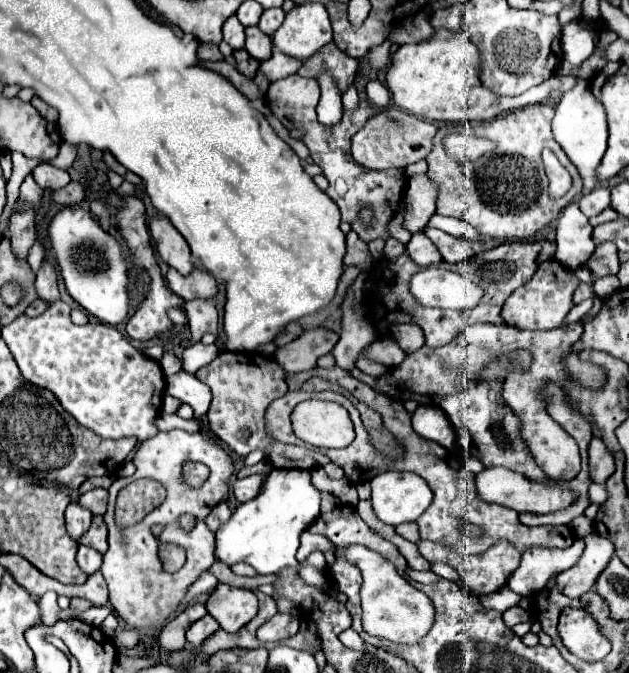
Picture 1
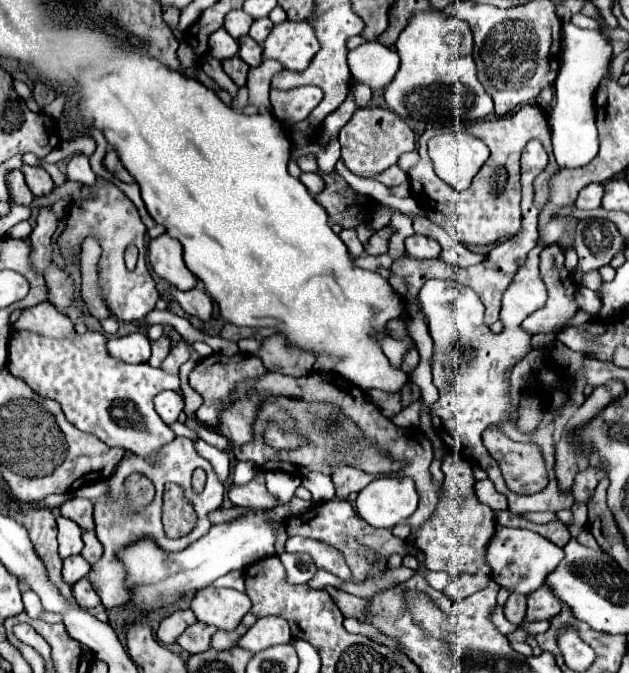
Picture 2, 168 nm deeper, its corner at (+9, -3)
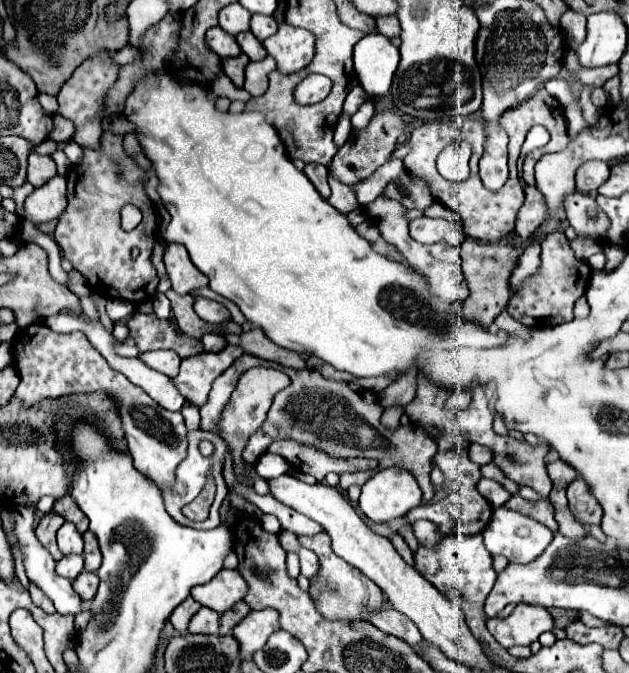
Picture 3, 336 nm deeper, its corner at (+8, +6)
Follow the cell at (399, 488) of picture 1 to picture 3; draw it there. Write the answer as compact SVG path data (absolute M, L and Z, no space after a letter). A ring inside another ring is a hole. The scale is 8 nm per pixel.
M399 467L373 474L361 488L359 508L373 522L391 522L403 518L411 508L421 504L421 488L415 476Z

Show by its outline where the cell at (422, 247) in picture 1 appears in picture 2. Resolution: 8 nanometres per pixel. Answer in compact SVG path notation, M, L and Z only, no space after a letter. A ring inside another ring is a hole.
M412 235L406 239L406 253L414 259L436 259L440 255L440 245L434 239Z

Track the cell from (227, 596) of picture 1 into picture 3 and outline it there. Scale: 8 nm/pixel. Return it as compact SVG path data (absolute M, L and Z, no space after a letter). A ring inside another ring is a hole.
M223 568L209 584L195 586L191 592L191 596L199 604L219 614L229 610L235 602L243 600L245 594L247 594L247 584L241 578L241 574L237 570L227 570L227 568Z

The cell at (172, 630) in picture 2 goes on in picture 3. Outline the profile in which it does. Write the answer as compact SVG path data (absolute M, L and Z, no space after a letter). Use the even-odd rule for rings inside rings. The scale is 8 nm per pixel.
M189 596L189 600L183 600L183 602L173 610L173 614L169 616L169 622L173 624L173 628L175 628L177 632L185 634L189 620L193 618L193 614L195 614L199 608L201 608L201 604L197 604L197 602Z

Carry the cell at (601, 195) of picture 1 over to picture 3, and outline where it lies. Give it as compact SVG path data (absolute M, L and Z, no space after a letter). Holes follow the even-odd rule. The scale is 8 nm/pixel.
M589 160L589 164L581 164L581 168L577 170L577 176L575 176L577 190L585 194L595 194L597 188L607 178L609 178L609 164L601 160Z

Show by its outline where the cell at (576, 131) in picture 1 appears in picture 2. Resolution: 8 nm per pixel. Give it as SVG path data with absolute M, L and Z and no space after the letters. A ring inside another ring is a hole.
M574 23L562 25L562 49L560 49L560 69L556 77L556 105L548 115L548 125L552 133L554 157L561 168L582 167L598 153L598 129L594 111L594 91L602 77L608 73L612 57L610 39L600 31L582 31Z

